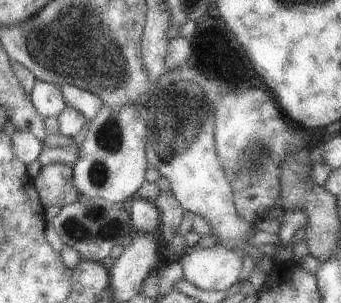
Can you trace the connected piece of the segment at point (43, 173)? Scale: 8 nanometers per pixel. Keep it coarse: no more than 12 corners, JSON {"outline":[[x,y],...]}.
{"outline":[[41,168],[33,184],[42,207],[80,200],[73,168]]}

